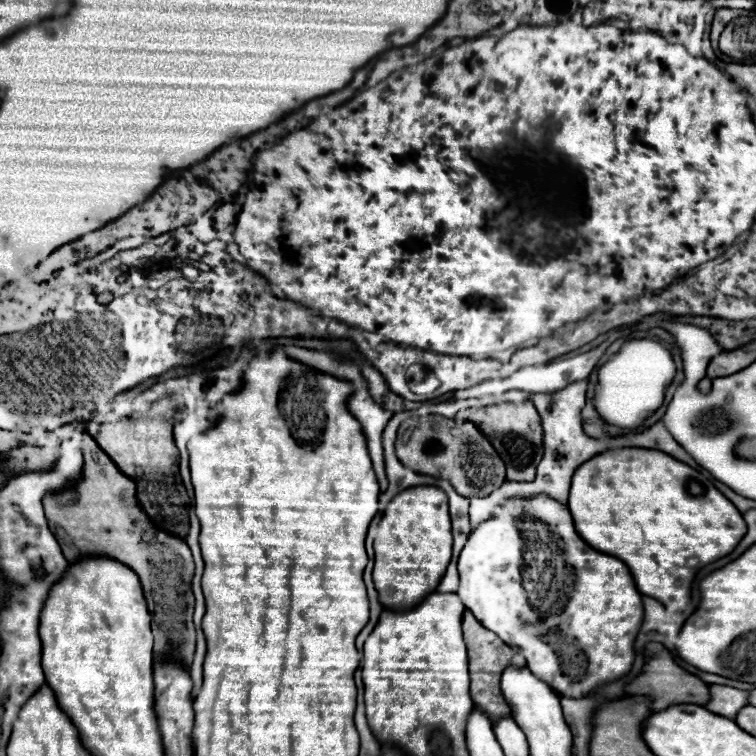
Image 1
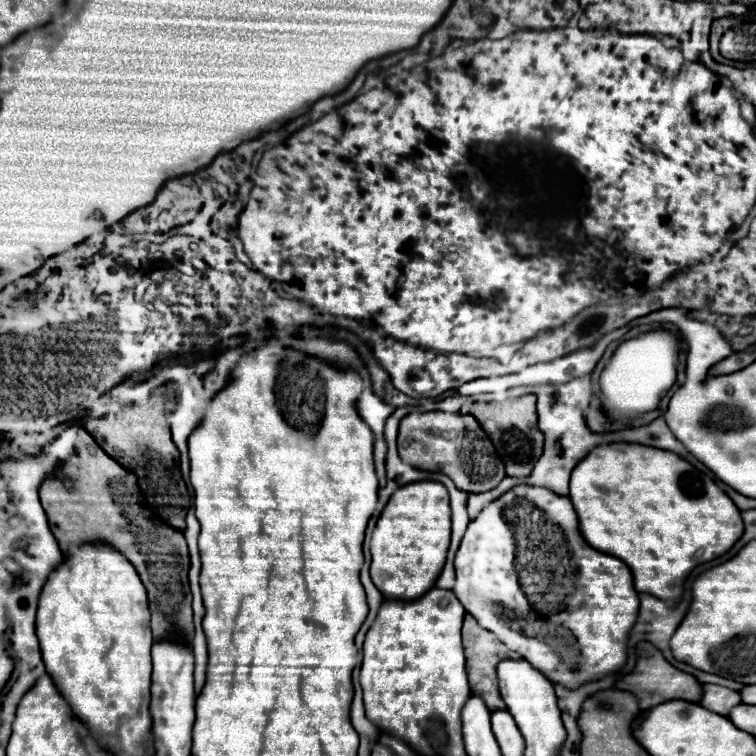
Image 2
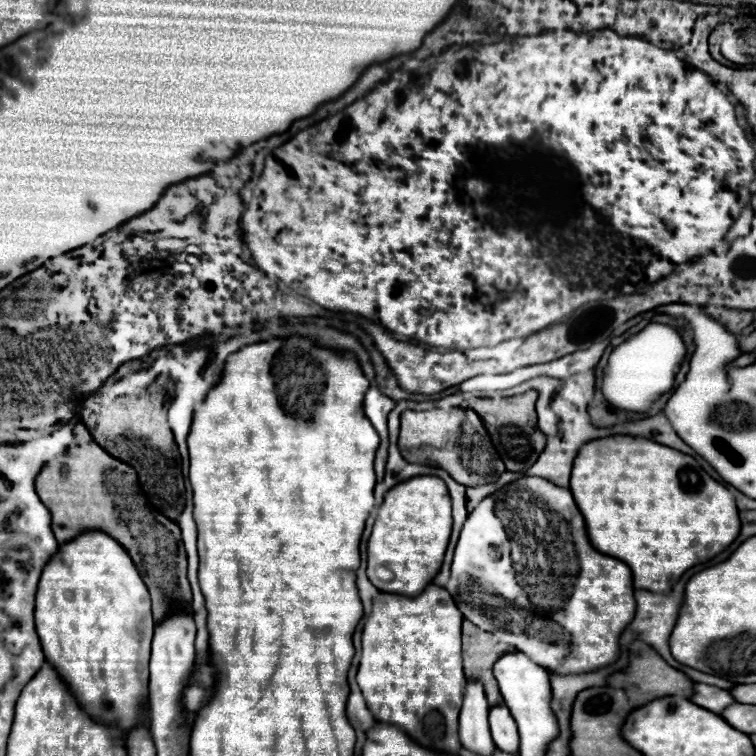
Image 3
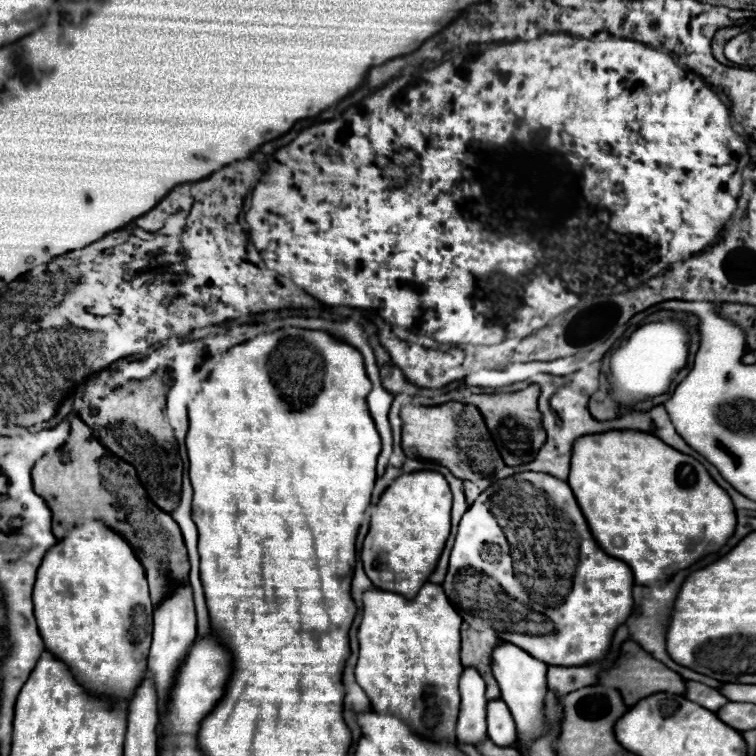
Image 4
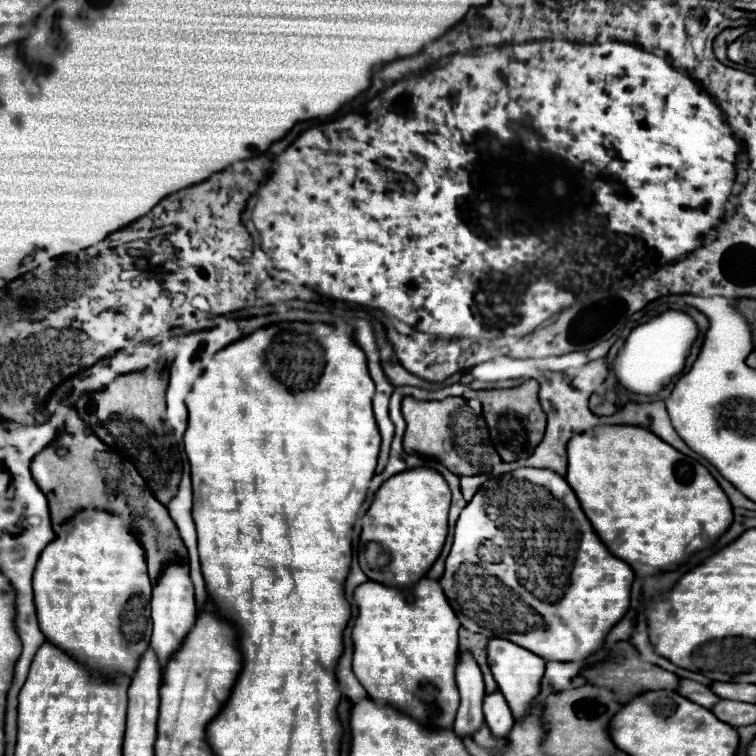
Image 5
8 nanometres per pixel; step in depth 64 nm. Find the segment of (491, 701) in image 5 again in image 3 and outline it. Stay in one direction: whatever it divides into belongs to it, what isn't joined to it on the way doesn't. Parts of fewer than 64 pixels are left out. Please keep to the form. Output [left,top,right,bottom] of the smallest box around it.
[490,704,518,752]

